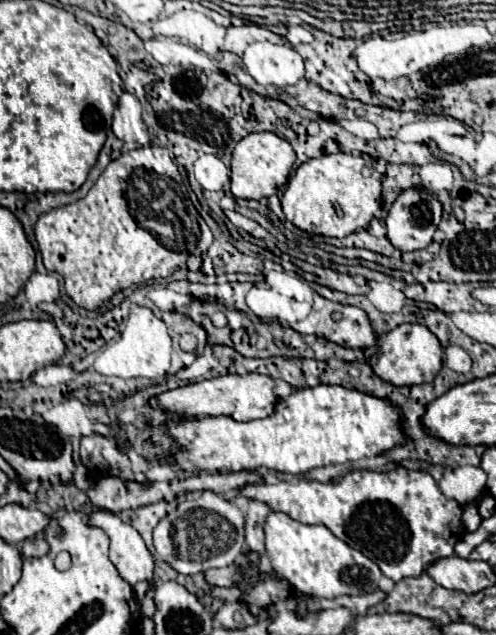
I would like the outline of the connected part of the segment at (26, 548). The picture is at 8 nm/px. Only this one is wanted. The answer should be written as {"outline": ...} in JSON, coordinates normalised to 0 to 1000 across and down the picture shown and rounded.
{"outline":[[[54,847],[54,850],[46,850],[38,857],[38,866],[42,866],[42,872],[50,879],[58,879],[58,876],[87,876],[87,872],[95,872],[99,860],[95,860],[91,847]]]}

